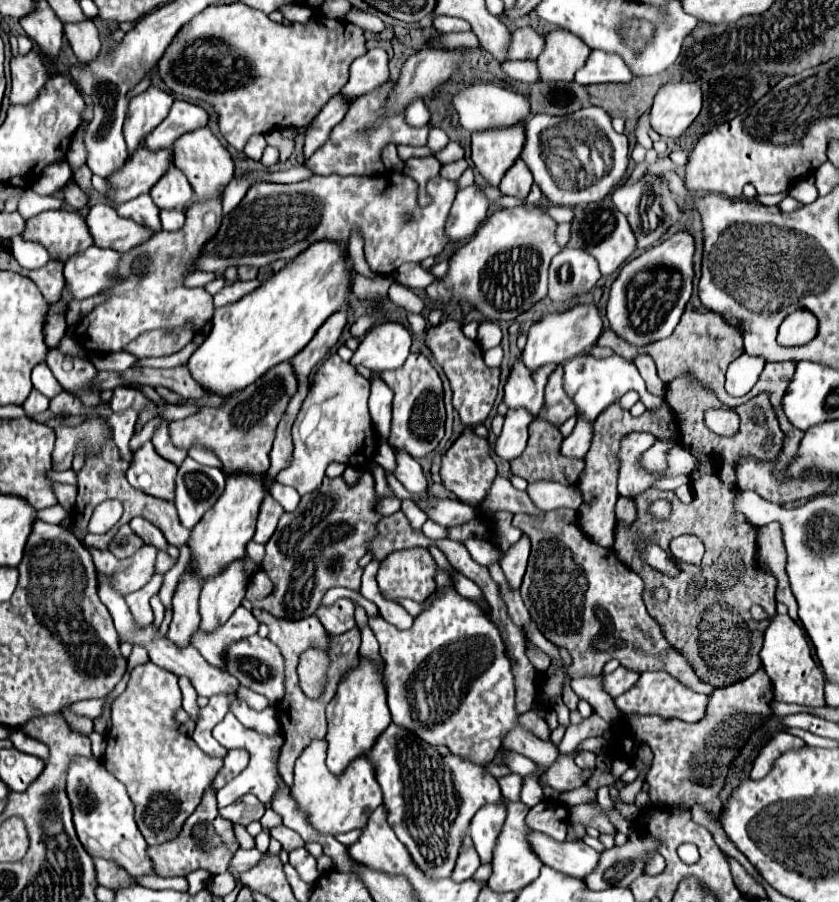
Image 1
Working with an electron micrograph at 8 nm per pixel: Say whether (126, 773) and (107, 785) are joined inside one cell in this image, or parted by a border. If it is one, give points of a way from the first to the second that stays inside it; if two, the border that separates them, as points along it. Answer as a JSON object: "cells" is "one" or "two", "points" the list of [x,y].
{"cells":"two","points":[[101,759],[106,770],[126,787],[126,792],[135,806],[135,821],[138,825],[138,830],[140,830],[149,846]]}

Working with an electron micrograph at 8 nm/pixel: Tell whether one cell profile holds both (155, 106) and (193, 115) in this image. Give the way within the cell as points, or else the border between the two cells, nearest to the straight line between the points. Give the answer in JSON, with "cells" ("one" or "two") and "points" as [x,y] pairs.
{"cells":"two","points":[[141,147],[145,137],[150,135],[150,132],[166,119],[176,97]]}

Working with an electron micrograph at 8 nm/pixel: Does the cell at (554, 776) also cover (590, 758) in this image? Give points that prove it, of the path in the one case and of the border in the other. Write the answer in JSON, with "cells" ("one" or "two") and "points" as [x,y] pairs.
{"cells":"two","points":[[574,754],[574,762],[577,764],[577,767],[583,770],[593,770]]}

